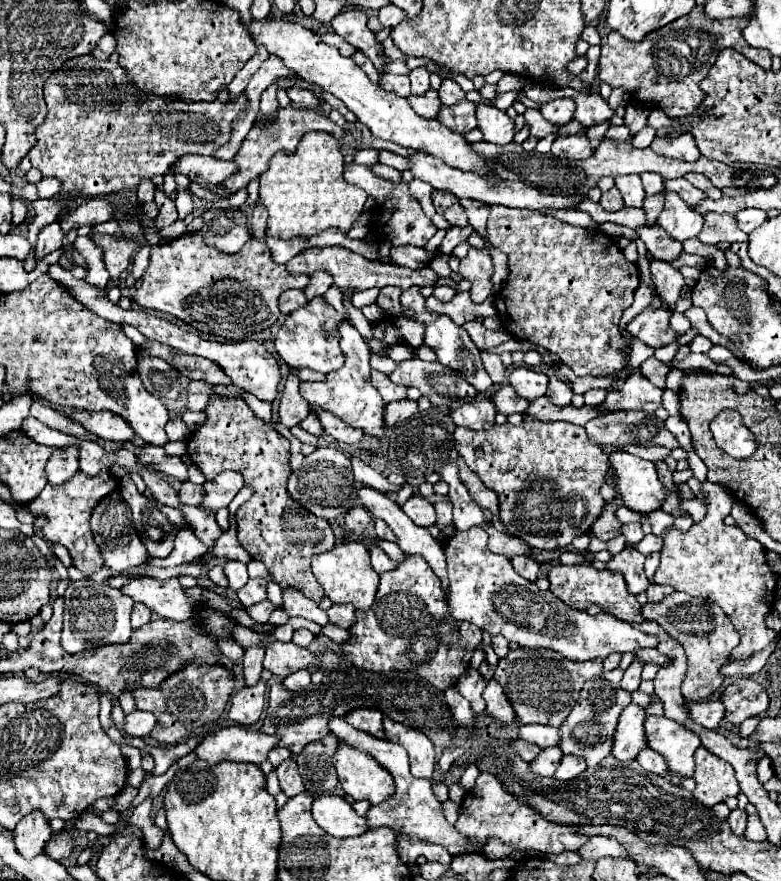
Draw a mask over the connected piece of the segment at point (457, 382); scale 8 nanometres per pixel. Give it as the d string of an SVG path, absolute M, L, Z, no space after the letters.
M420 358L398 362L396 370L388 374L388 378L394 384L418 388L434 406L450 406L460 398L474 398L478 394L456 372L450 372L450 368Z

